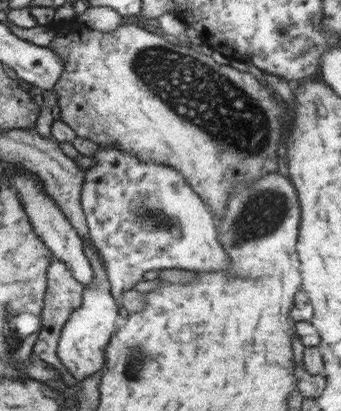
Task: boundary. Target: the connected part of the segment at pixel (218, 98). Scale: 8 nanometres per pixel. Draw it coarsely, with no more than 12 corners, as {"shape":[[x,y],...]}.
{"shape":[[126,22],[48,48],[62,122],[220,219],[278,171],[251,73]]}

